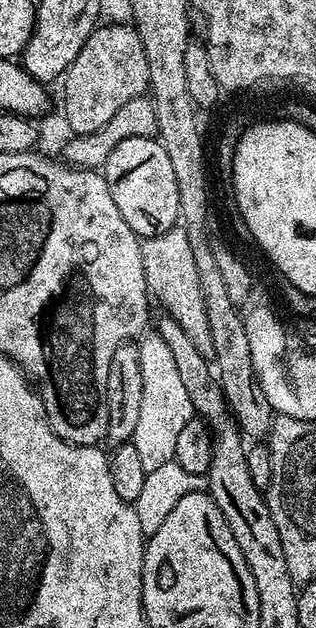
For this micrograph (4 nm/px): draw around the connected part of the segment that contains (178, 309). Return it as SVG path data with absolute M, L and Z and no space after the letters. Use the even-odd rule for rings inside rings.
M177 223L173 229L162 235L154 235L141 240L142 271L146 275L149 294L160 300L167 316L173 317L186 331L190 341L204 356L211 356L213 340L210 338L209 320L206 316L205 300L202 299L201 283L198 280L197 267L194 264L194 251L186 235L183 224Z

